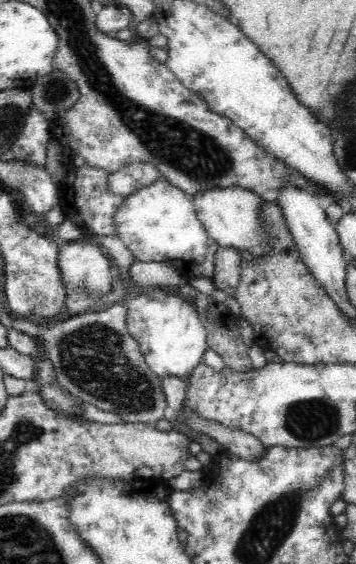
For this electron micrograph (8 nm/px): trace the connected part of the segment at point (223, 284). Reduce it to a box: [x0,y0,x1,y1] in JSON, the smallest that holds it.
[210,247,241,298]

